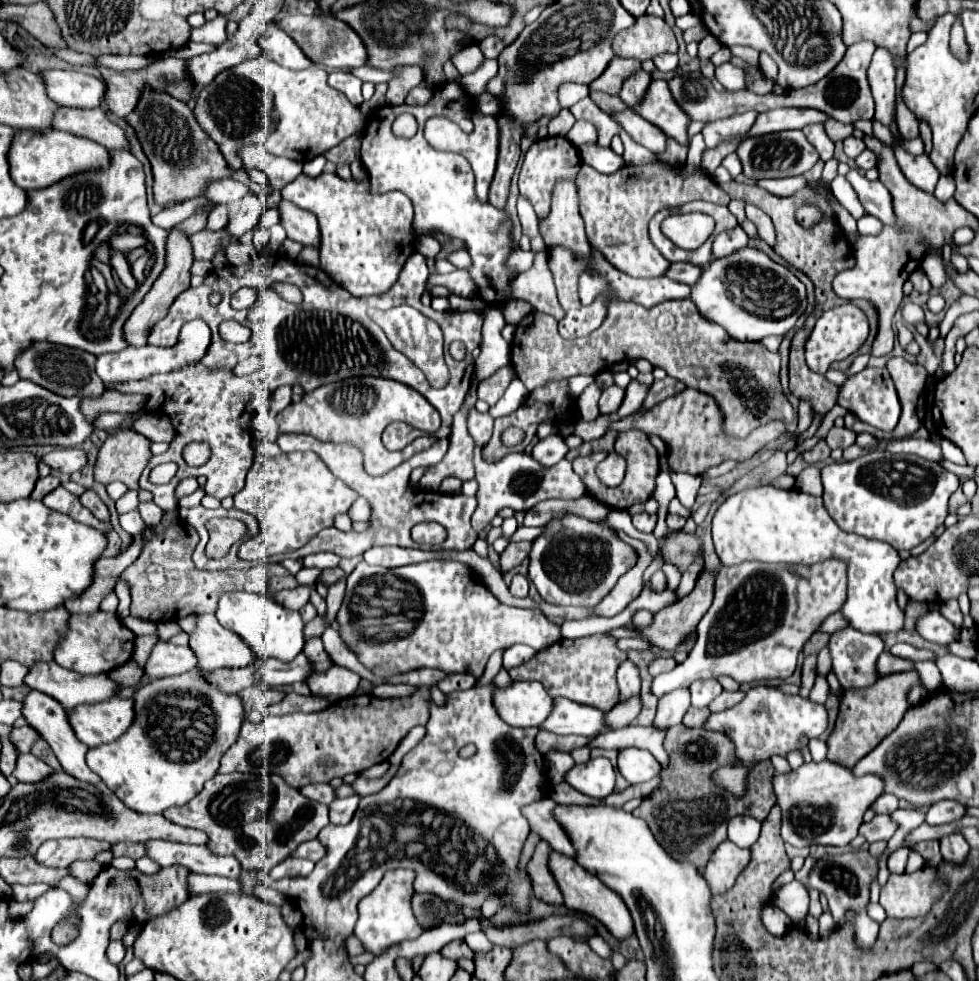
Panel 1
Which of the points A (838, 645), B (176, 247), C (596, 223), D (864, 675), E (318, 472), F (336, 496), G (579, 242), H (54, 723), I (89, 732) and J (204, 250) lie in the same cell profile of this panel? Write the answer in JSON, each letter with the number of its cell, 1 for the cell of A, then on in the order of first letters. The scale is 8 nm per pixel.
{"A":1,"B":2,"C":3,"D":1,"E":4,"F":4,"G":5,"H":6,"I":7,"J":8}

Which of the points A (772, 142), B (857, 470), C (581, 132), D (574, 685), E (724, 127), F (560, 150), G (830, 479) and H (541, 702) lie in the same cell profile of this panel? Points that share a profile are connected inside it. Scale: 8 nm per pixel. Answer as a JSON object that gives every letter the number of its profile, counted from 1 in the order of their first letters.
{"A":1,"B":2,"C":3,"D":4,"E":5,"F":6,"G":2,"H":7}

